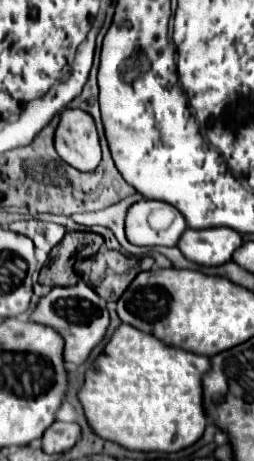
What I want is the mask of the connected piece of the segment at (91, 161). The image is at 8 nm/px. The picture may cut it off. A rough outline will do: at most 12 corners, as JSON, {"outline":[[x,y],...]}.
{"outline":[[62,110],[54,148],[80,172],[100,164],[92,116]]}

